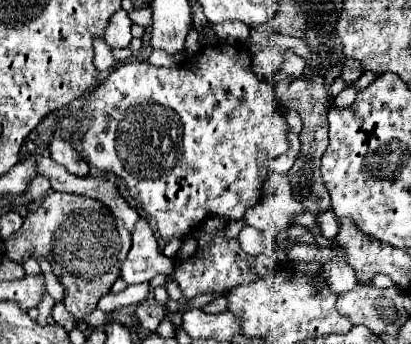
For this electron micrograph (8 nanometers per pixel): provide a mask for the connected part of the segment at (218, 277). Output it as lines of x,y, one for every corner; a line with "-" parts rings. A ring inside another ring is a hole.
196,231
196,233
192,233
184,239
184,245
182,245
180,253
176,255
174,273
168,277
158,275
149,283
152,288
155,288
164,286
167,279
176,279
184,299
192,299
192,297
208,293
208,291
228,293
232,287
244,285
244,283
250,283
250,281
256,279
250,273
250,263
252,263
252,257
248,257
240,249
238,241
228,241
224,237
224,231
220,231
220,233
200,233
200,231

